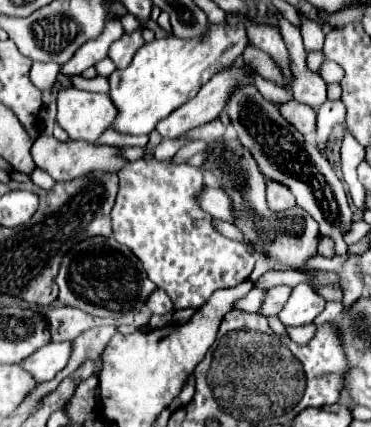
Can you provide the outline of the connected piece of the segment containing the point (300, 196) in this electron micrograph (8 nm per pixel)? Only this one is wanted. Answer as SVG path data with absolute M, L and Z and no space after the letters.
M255 85L239 89L231 103L227 103L227 113L239 133L241 145L251 151L253 159L259 165L259 171L267 179L285 185L293 193L297 205L303 207L319 223L321 237L329 237L335 243L335 249L347 249L343 243L343 233L349 229L353 213L349 209L343 183L337 179L319 147L311 141L305 141L305 137L297 133L289 121L283 121L279 109L263 99Z

